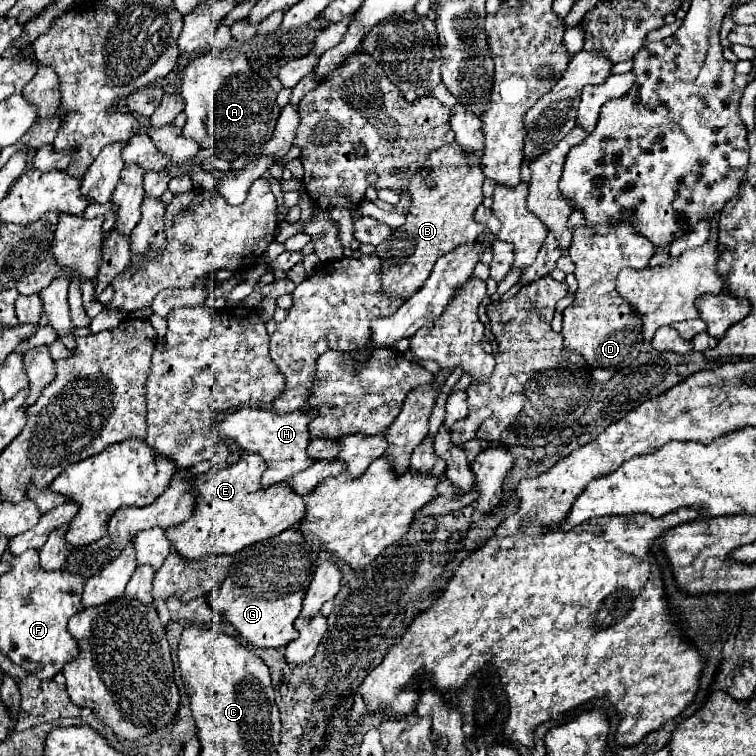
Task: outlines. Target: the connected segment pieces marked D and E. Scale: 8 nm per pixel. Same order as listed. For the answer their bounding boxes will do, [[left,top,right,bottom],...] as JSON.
[[562,210,654,384],[166,454,306,560]]

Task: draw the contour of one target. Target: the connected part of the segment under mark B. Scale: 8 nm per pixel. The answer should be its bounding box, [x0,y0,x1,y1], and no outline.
[376,142,486,300]

